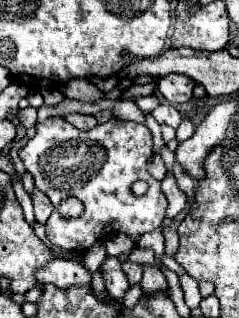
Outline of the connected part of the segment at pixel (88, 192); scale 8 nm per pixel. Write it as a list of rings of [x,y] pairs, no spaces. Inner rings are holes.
[[[53,116],[35,124],[35,136],[19,150],[25,170],[33,176],[35,188],[41,190],[57,208],[61,200],[73,196],[85,206],[79,218],[65,218],[53,212],[47,220],[47,236],[53,246],[63,252],[85,252],[109,234],[121,232],[135,244],[141,234],[157,230],[165,220],[167,198],[161,184],[147,172],[147,160],[153,156],[153,138],[147,126],[112,117],[93,130],[77,130],[63,116]],[[135,180],[149,182],[145,196],[135,196],[131,184]]]

